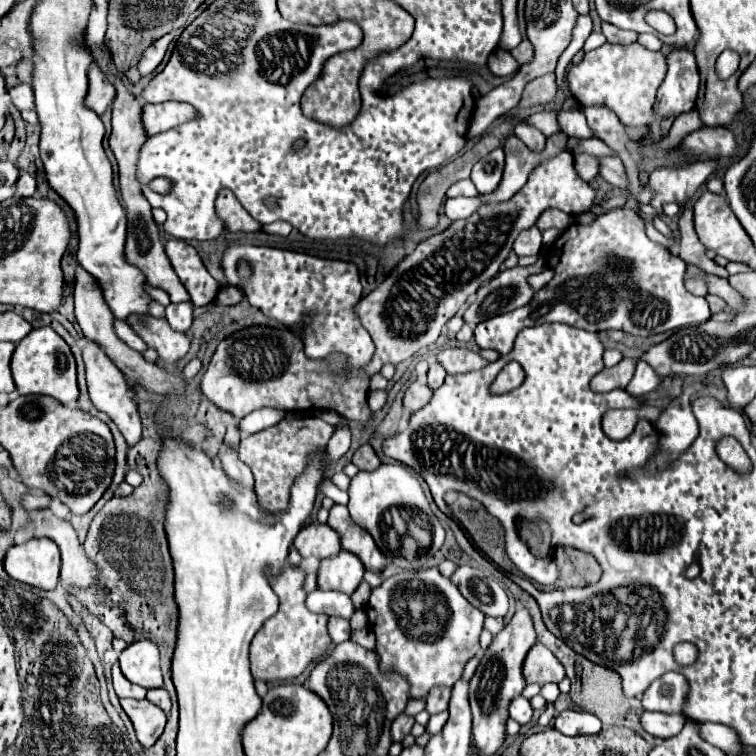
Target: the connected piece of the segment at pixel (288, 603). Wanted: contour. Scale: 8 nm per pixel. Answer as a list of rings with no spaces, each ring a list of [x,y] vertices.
[[[286,565],[282,573],[270,581],[274,593],[280,597],[280,609],[260,627],[260,631],[252,641],[250,663],[252,663],[254,679],[266,681],[266,683],[296,679],[312,661],[322,659],[332,643],[326,631],[328,615],[312,613],[304,605],[306,601],[306,591],[302,589],[304,575],[306,573],[302,567]]]

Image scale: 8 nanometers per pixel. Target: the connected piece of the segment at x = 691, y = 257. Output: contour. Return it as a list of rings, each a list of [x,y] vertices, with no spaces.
[[[684,207],[680,211],[678,217],[678,229],[680,229],[680,247],[678,247],[678,255],[686,261],[696,265],[698,269],[702,269],[704,273],[712,273],[718,277],[728,277],[728,271],[720,265],[716,265],[712,259],[708,259],[704,245],[698,241],[698,235],[694,231],[694,223],[692,223],[692,207]]]

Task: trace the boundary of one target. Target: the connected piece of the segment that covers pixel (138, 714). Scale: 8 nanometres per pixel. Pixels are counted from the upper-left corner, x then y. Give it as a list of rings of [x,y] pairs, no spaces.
[[[120,699],[120,705],[126,711],[126,715],[130,717],[136,729],[136,737],[142,743],[142,747],[152,747],[164,731],[166,713],[160,711],[156,705],[148,703],[146,699],[144,701]]]

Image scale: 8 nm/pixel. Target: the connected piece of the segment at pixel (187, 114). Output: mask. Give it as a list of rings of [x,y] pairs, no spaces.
[[[168,101],[160,105],[144,105],[142,107],[142,121],[144,121],[144,131],[148,137],[156,133],[164,133],[168,129],[178,127],[180,123],[196,119],[198,111],[188,105],[188,103],[178,103],[178,101]]]

